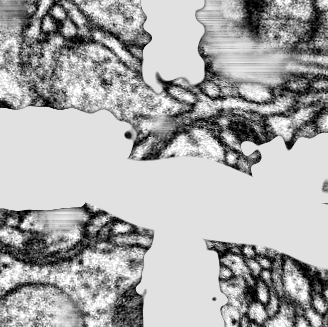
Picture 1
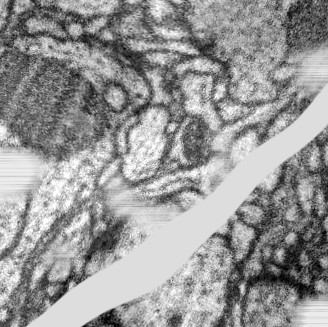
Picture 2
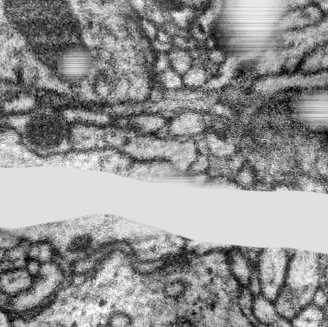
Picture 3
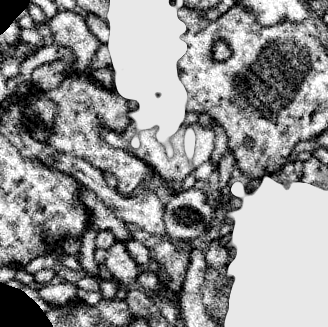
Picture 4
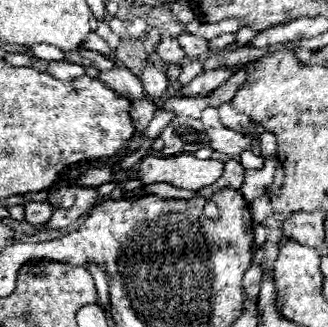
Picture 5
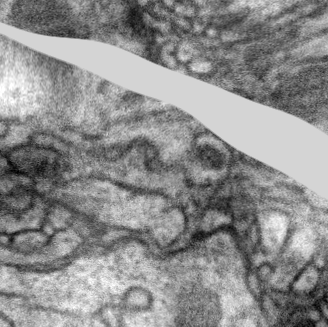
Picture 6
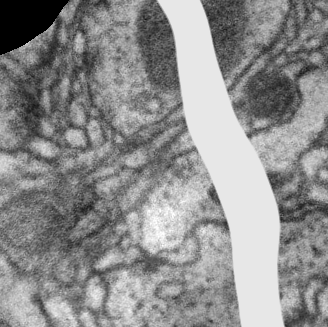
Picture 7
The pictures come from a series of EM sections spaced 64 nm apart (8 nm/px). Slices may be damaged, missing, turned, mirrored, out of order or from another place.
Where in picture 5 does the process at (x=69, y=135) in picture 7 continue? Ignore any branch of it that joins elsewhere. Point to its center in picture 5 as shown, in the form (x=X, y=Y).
(x=205, y=83)

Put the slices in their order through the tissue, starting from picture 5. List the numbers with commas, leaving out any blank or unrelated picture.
5, 2, 1, 4, 6, 3, 7

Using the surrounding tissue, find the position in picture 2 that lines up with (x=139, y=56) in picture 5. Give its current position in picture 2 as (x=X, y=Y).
(x=275, y=235)

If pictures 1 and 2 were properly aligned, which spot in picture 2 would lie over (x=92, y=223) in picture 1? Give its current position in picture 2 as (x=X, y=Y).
(x=93, y=214)

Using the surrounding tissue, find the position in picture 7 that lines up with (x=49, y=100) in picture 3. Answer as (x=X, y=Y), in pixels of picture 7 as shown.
(x=250, y=75)

